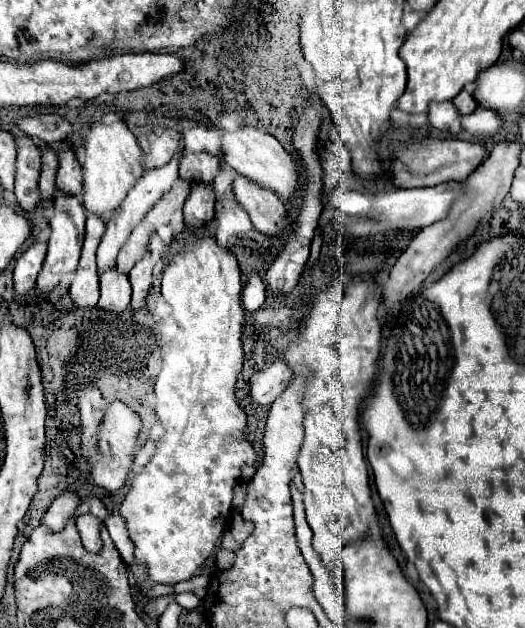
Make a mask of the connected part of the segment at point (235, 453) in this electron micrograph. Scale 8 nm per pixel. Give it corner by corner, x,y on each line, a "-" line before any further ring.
189,230
183,238
183,248
169,260
169,264
165,266
163,270
163,280
161,280
161,294
165,298
165,302
173,308
171,316
169,316
169,322
165,326
159,326
161,330
161,338
163,342
169,342
167,344
167,350
165,350
165,356
163,356
163,368
161,368
161,374
157,376
157,382
155,382
155,394
157,394
157,416
161,420
161,426
165,428
165,434
155,442
155,454
153,458
149,460
149,464
131,478
131,486
129,486
129,492
125,496
125,506
119,508
119,512
125,516
127,520
127,530
129,530
129,538
133,540
135,544
135,562
141,562
141,564
147,564
147,572
149,572
149,580
145,582
145,586
149,584
165,584
173,586
177,582
183,582
183,580
189,580
197,570
199,566
211,556
215,544
219,542
221,534
223,534
223,528
225,528
225,522
227,522
227,516
229,516
229,510
231,510
231,498
233,498
233,486
235,482
241,478
241,466
243,464
253,464
255,462
255,450
249,442
241,442
241,440
235,440
237,434
241,434
241,430
245,428
245,422
247,422
247,416
245,412
239,408
237,400
235,400
235,382
237,382
237,376
241,372
241,366
243,366
243,344
241,344
241,328
243,328
243,318
245,318
245,312
243,312
243,306
241,306
241,272
239,272
239,264
237,264
237,258
231,250
219,246
219,242
213,238
213,236
203,236
203,234
197,234
197,230

